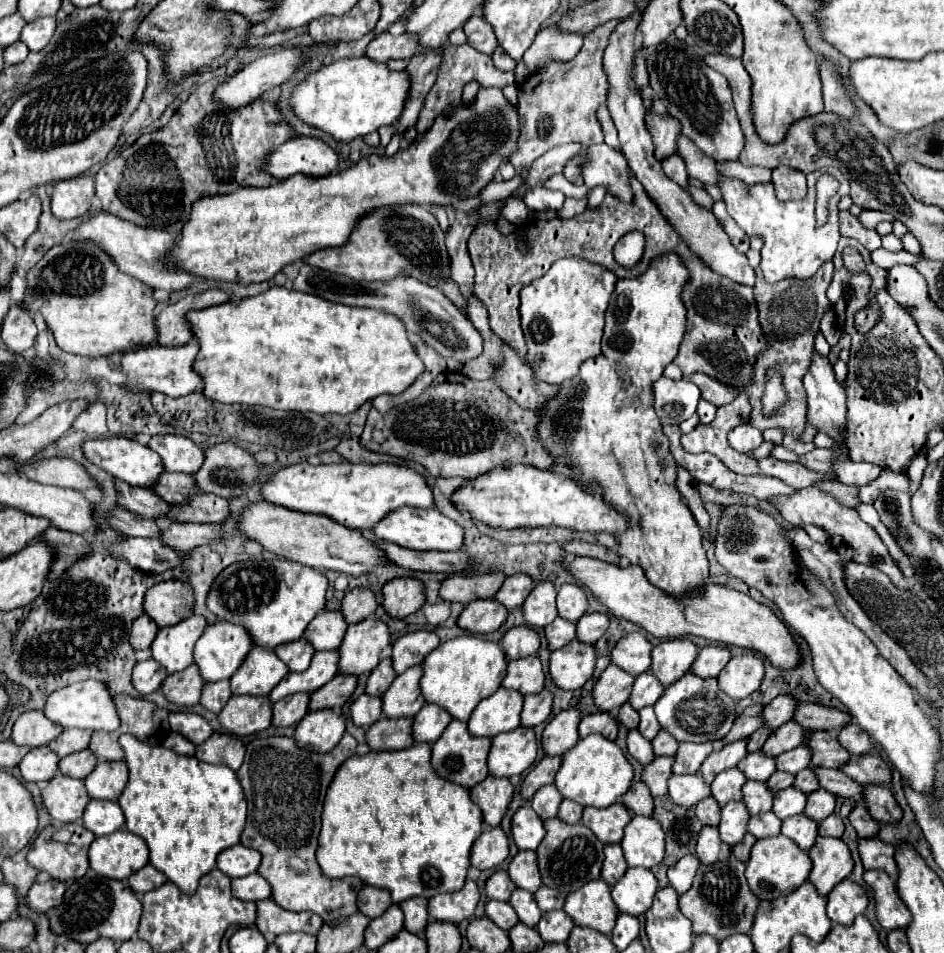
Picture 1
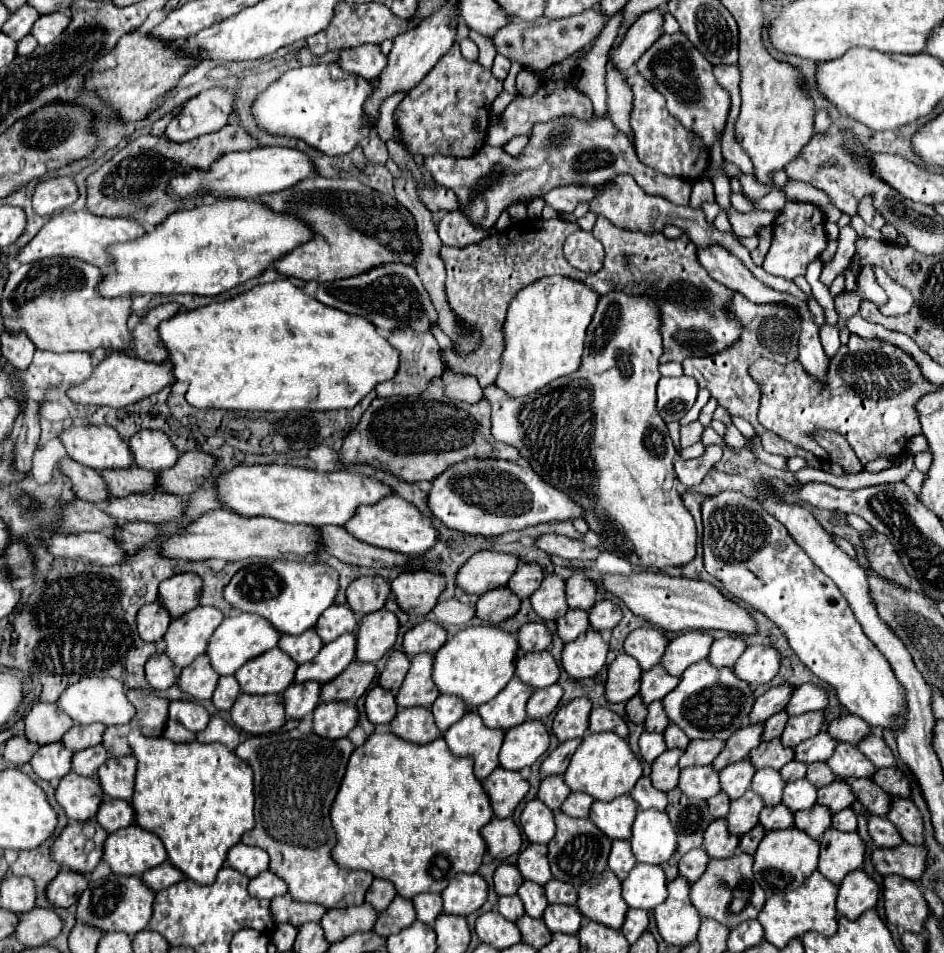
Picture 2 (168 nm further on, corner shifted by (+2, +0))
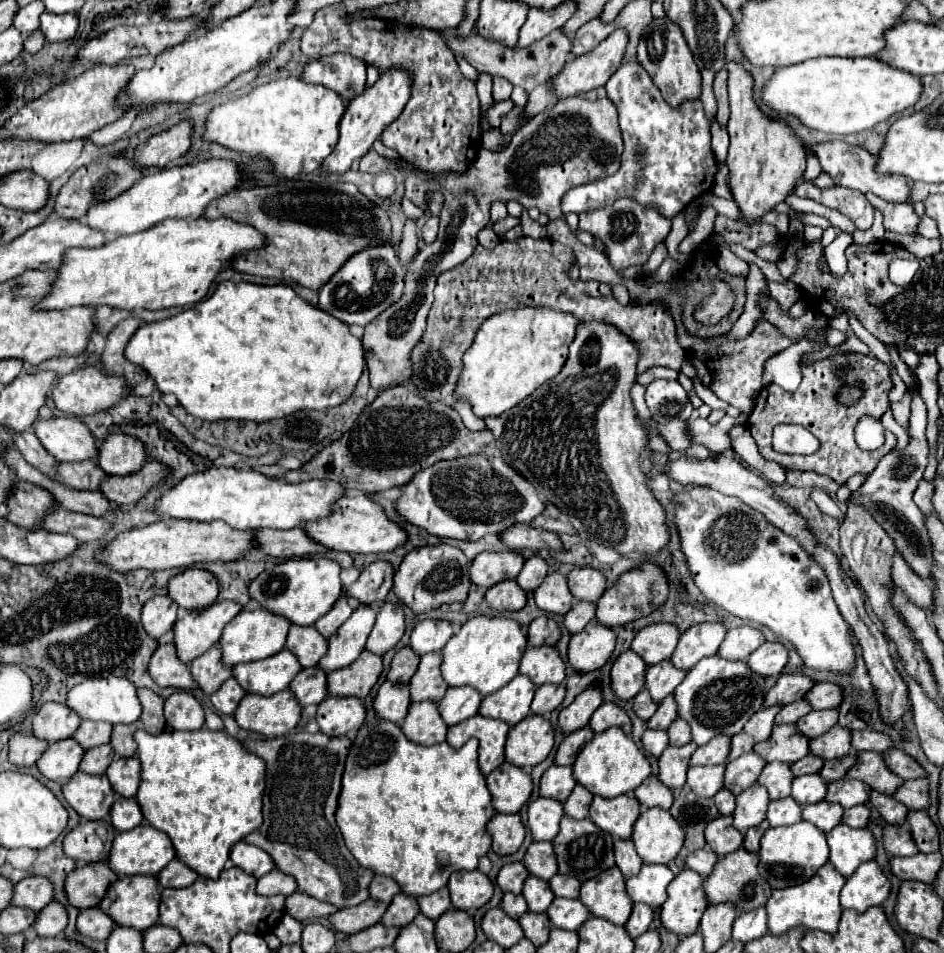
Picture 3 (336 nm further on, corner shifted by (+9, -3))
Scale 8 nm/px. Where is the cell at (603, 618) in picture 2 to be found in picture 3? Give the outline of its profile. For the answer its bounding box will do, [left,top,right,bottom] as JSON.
[596,563,668,627]

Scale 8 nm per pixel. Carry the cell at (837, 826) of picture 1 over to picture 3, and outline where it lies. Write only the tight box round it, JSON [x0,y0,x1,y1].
[842,805,870,829]

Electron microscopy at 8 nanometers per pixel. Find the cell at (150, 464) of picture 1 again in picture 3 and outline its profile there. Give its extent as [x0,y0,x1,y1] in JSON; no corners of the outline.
[34,417,98,463]

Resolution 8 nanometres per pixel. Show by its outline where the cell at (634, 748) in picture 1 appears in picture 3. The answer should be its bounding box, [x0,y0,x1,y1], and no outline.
[642,729,668,757]

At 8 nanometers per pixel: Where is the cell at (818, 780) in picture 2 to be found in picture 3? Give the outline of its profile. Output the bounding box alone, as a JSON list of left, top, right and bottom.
[818,753,856,783]

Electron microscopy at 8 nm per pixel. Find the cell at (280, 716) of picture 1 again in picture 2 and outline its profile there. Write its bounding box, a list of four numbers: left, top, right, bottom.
[285,682,321,718]

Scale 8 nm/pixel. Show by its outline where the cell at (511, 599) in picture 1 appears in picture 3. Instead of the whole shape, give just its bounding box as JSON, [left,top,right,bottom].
[516,555,548,593]

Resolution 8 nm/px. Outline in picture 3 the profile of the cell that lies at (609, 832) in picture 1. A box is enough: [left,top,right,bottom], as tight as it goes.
[590,795,640,839]

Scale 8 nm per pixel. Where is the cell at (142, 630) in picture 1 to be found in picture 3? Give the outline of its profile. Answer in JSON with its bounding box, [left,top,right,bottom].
[142,595,178,639]

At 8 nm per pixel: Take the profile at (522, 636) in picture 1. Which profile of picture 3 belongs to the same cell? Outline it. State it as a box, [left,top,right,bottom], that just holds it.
[528,615,560,647]

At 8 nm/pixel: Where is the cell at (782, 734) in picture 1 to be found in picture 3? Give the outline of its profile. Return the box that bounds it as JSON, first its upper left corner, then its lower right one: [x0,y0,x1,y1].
[796,709,838,739]

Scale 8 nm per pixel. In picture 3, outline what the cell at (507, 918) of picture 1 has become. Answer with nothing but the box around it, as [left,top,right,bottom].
[500,893,528,919]

